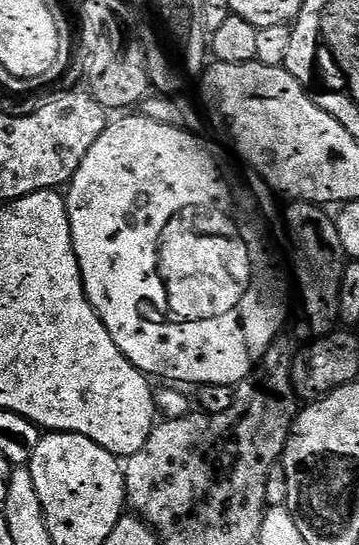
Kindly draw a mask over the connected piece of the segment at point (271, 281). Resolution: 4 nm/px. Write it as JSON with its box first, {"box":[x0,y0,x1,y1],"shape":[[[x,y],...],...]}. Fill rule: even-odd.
{"box":[65,115,287,387],"shape":[[[123,115],[120,121],[112,120],[105,127],[105,131],[101,131],[101,139],[97,139],[97,143],[93,143],[93,147],[89,147],[89,155],[85,155],[85,159],[81,159],[81,167],[77,167],[77,171],[73,175],[73,179],[66,186],[65,200],[67,202],[67,214],[69,215],[69,223],[71,224],[71,238],[73,239],[73,247],[75,254],[79,260],[79,270],[83,276],[83,289],[87,292],[87,298],[95,313],[105,323],[105,327],[109,331],[109,335],[113,339],[113,343],[117,343],[117,347],[125,355],[125,359],[129,359],[129,363],[134,365],[136,369],[140,369],[148,378],[156,379],[160,377],[163,383],[178,383],[180,386],[188,387],[187,385],[195,385],[194,387],[202,387],[205,385],[229,385],[232,387],[238,386],[240,381],[251,374],[251,370],[266,353],[267,349],[280,336],[279,333],[283,329],[283,320],[287,317],[287,289],[279,282],[279,277],[275,274],[275,269],[271,266],[271,253],[267,250],[267,241],[263,237],[259,237],[259,225],[263,225],[267,221],[267,209],[263,205],[251,205],[243,213],[243,201],[239,198],[239,189],[219,170],[219,161],[202,145],[200,139],[194,133],[186,133],[180,129],[173,127],[165,127],[165,123],[157,123],[153,119],[142,115]]]}

